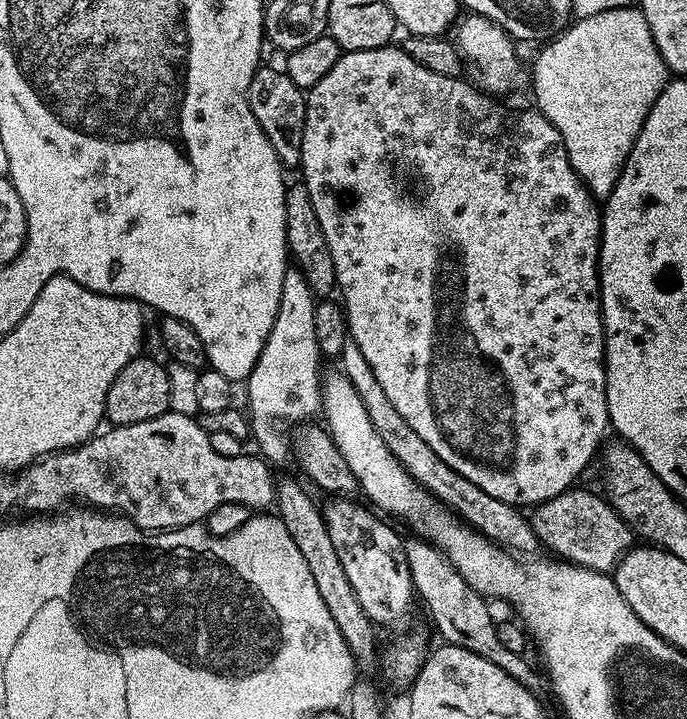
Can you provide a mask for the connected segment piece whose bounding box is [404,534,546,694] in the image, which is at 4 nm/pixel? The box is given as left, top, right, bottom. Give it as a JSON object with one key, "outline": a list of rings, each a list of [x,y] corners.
{"outline":[[[415,534],[409,535],[409,537],[404,540],[404,553],[406,562],[410,566],[412,587],[419,603],[421,600],[428,607],[428,616],[432,619],[433,626],[440,631],[439,639],[446,644],[462,646],[466,650],[494,662],[494,666],[502,666],[502,670],[506,670],[506,674],[510,674],[510,678],[514,678],[519,684],[526,686],[526,690],[537,694],[543,693],[543,688],[546,688],[545,677],[541,673],[540,677],[523,660],[525,657],[521,653],[506,650],[506,646],[502,646],[502,642],[498,642],[497,621],[492,620],[492,612],[488,609],[489,601],[468,585],[466,578],[462,578],[462,574],[458,574],[456,567],[448,561],[448,557],[436,545]]]}

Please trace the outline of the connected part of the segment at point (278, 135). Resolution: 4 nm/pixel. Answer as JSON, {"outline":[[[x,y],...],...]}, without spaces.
{"outline":[[[261,66],[256,69],[248,87],[248,101],[258,126],[262,126],[270,146],[274,146],[274,154],[278,154],[281,165],[285,169],[296,170],[299,169],[302,158],[302,134],[308,101],[305,89],[294,86],[294,82],[290,82],[288,73],[279,67],[276,68]]]}

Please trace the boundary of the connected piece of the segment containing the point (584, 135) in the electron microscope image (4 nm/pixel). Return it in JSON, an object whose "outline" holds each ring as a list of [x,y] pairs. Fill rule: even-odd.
{"outline":[[[639,7],[622,10],[606,10],[606,14],[594,14],[594,18],[582,18],[569,23],[563,32],[549,39],[536,56],[536,65],[530,68],[530,84],[536,95],[535,107],[562,134],[570,166],[580,176],[593,197],[607,198],[624,169],[626,158],[632,155],[632,147],[658,98],[668,83],[670,73],[662,54],[650,34],[650,22],[646,22]]]}

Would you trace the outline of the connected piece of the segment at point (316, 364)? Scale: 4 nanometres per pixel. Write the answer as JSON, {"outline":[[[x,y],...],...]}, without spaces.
{"outline":[[[289,266],[282,278],[278,314],[262,346],[262,354],[248,375],[248,408],[250,432],[256,436],[259,455],[269,465],[277,466],[290,456],[290,429],[313,419],[321,411],[322,357],[314,338],[314,310],[318,303],[306,278],[295,266]]]}

